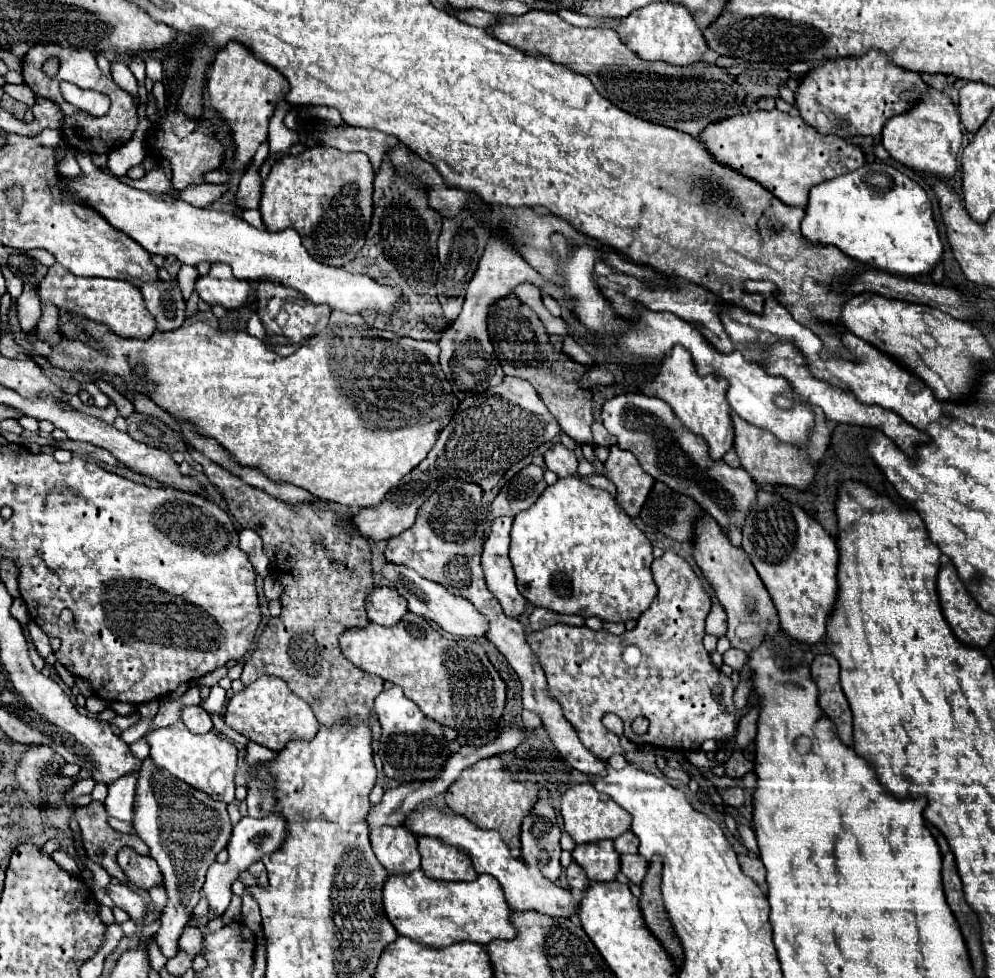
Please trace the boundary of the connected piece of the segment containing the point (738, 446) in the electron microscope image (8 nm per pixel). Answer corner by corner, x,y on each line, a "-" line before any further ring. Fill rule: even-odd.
808,405
810,411
816,417
814,429
810,433
808,439
808,447
798,447
792,443
784,443
778,437
774,437
770,431
748,425
744,419
740,419
734,411
732,415
732,425
734,425
734,449
740,457
742,467
750,473
750,477
758,483
758,485
790,485
796,489
806,489
816,473
816,463
824,457
828,441
830,441
830,429
828,429
828,421
824,417
824,413
820,411
820,407
816,405

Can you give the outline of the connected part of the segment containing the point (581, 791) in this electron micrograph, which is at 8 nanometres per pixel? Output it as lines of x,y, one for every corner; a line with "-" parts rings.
592,783
576,785
568,789
562,797
560,813
564,817
564,829
572,835
576,843
594,843
602,839
616,839
630,829
630,815
620,805
616,805
608,795
596,791

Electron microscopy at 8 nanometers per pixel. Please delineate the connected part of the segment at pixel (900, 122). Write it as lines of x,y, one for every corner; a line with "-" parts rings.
928,87
928,91
910,111
896,115
884,123
882,145
896,161
914,171
932,173
938,177
954,175
958,169
958,151
962,145
962,125
950,95

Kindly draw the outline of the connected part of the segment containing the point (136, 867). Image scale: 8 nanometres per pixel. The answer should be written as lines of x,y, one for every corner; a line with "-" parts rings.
120,849
116,859
122,871
138,889
152,889
154,885
162,883
162,873
152,857
138,855
132,849

